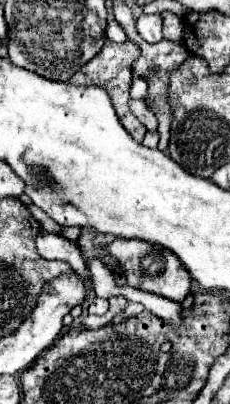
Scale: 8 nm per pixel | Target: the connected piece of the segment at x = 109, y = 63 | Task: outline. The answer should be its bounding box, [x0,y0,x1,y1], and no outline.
[70,40,146,142]

